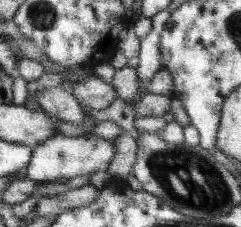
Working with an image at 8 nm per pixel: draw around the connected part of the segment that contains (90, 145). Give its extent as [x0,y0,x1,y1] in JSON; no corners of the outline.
[25,134,115,182]

